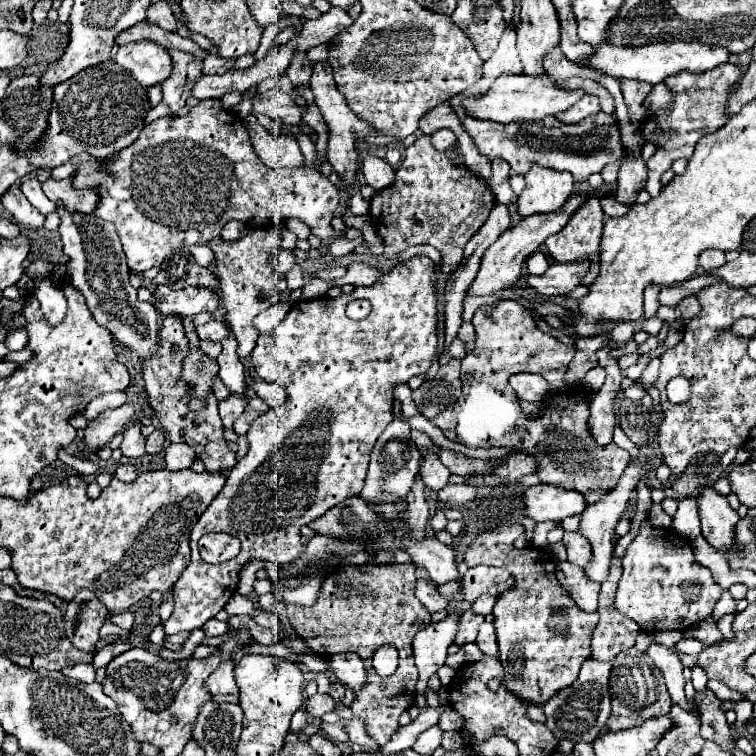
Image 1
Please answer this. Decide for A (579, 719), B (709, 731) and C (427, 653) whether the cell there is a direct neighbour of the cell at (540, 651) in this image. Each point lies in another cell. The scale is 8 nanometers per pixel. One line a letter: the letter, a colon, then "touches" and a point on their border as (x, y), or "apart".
A: touches (568, 685)
B: apart
C: apart

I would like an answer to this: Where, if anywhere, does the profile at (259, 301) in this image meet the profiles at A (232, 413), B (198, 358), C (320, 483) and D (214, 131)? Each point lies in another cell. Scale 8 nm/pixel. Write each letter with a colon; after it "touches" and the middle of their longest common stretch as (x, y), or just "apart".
A: apart
B: apart
C: touches (254, 347)
D: touches (265, 226)

